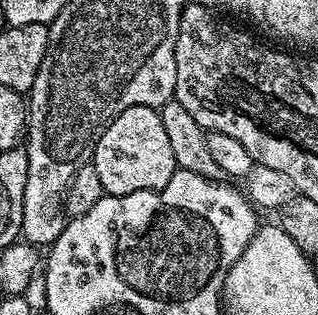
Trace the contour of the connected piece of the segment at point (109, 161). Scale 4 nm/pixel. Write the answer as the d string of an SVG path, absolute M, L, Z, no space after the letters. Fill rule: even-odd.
M144 105L124 109L120 117L109 123L102 136L94 143L92 164L100 177L105 194L108 195L158 191L164 185L168 185L174 172L179 170L161 114L155 108Z

